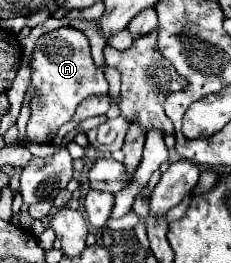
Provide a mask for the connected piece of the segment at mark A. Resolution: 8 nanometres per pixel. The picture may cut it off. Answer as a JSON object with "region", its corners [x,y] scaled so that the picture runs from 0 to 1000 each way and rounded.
{"region":[[[251,103],[216,125],[190,125],[156,156],[130,262],[130,331],[147,338],[147,369],[130,384],[130,460],[113,506],[139,529],[182,529],[216,498],[242,498],[294,468],[364,376],[468,354],[468,308],[450,278],[398,240],[381,141],[320,103]]]}

